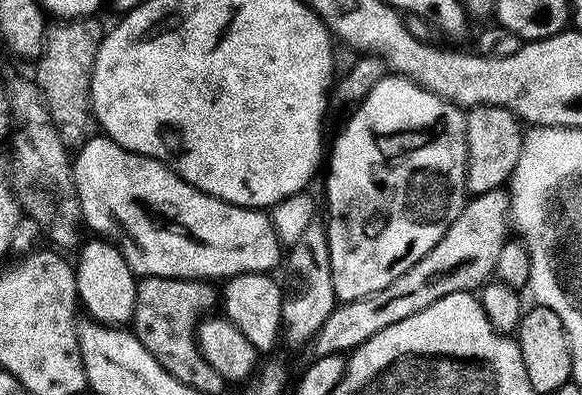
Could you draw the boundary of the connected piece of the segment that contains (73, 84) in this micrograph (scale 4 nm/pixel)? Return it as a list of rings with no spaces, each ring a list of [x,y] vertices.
[[[89,16],[60,20],[49,25],[44,53],[35,63],[34,81],[40,87],[44,103],[58,128],[58,136],[62,136],[65,146],[69,148],[82,147],[98,134],[96,113],[92,110],[92,69],[100,41],[106,33],[106,26],[98,19]]]

